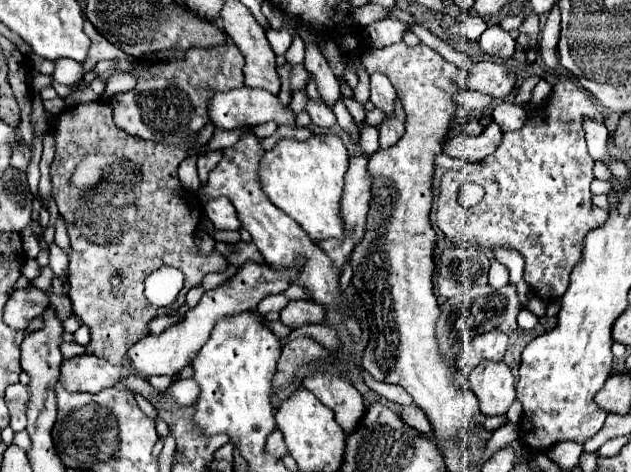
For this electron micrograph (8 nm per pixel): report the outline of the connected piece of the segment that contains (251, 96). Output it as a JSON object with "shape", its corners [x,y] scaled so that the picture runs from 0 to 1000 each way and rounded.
{"shape":[[[382,184],[382,189],[360,193],[360,197],[341,197],[328,222],[328,248],[341,273],[360,273],[360,278],[376,273],[376,269],[401,269],[401,265],[423,261],[423,256],[468,269],[468,239],[458,227],[448,227],[442,210],[429,201],[426,193],[398,189],[398,184]]]}

